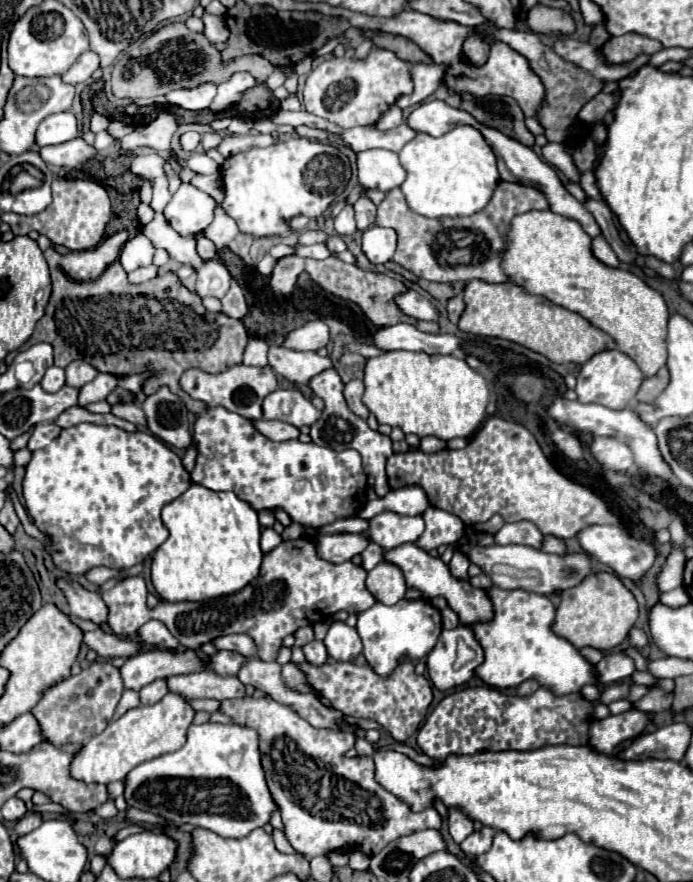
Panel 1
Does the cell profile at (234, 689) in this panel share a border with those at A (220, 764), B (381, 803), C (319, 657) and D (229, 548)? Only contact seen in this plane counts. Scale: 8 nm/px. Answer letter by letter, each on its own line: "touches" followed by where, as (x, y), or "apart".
A: apart
B: touches (234, 697)
C: apart
D: apart

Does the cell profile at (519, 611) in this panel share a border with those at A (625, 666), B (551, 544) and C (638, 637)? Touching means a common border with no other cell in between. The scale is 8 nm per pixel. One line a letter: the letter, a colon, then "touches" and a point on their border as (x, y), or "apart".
A: touches (598, 675)
B: apart
C: apart

